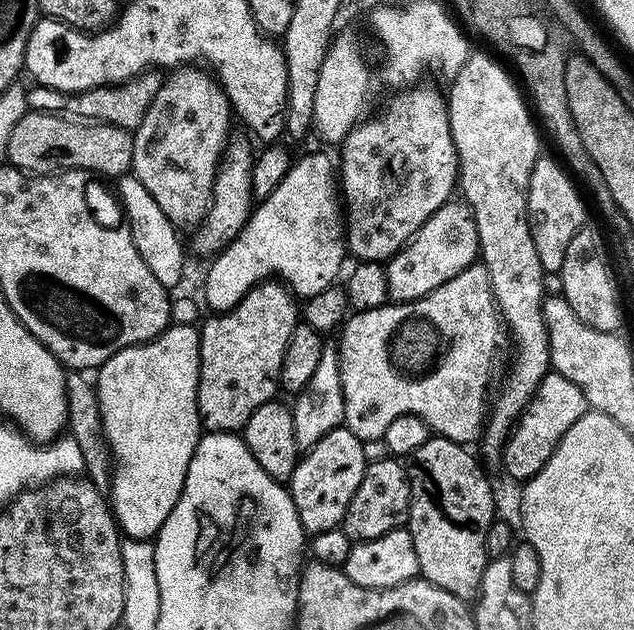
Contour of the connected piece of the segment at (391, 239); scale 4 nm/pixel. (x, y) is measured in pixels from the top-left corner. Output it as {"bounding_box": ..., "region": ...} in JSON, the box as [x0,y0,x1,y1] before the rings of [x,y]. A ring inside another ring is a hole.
{"bounding_box":[340,82,458,262],"region":[[[418,82],[405,90],[399,91],[396,96],[392,97],[378,113],[375,111],[369,118],[361,119],[354,125],[354,128],[343,138],[340,143],[342,150],[342,164],[340,160],[340,192],[344,197],[344,223],[346,226],[346,243],[349,251],[358,255],[359,261],[377,260],[385,262],[410,242],[410,239],[417,234],[420,226],[440,210],[455,195],[456,185],[458,184],[458,151],[454,145],[452,130],[450,129],[450,109],[448,100],[445,95],[442,96],[434,88],[429,88],[425,82]]]}

